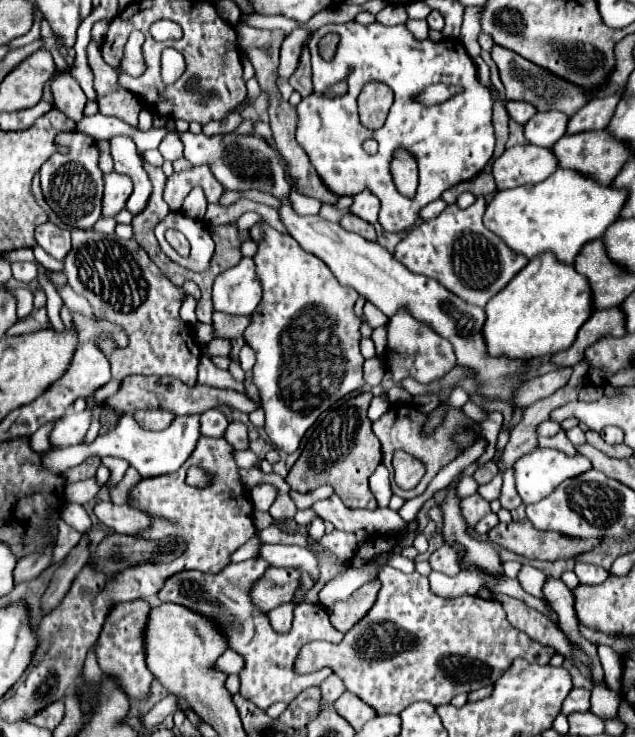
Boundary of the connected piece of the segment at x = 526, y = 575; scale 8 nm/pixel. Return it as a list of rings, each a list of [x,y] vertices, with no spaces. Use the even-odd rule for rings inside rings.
[[[523,565],[521,573],[519,573],[519,583],[521,583],[521,587],[523,587],[527,593],[531,593],[533,597],[541,599],[541,601],[547,605],[547,609],[551,609],[549,603],[547,603],[545,597],[543,597],[543,583],[545,583],[545,581],[547,581],[547,575],[545,575],[543,571],[539,571],[539,569],[531,567],[531,565]]]

